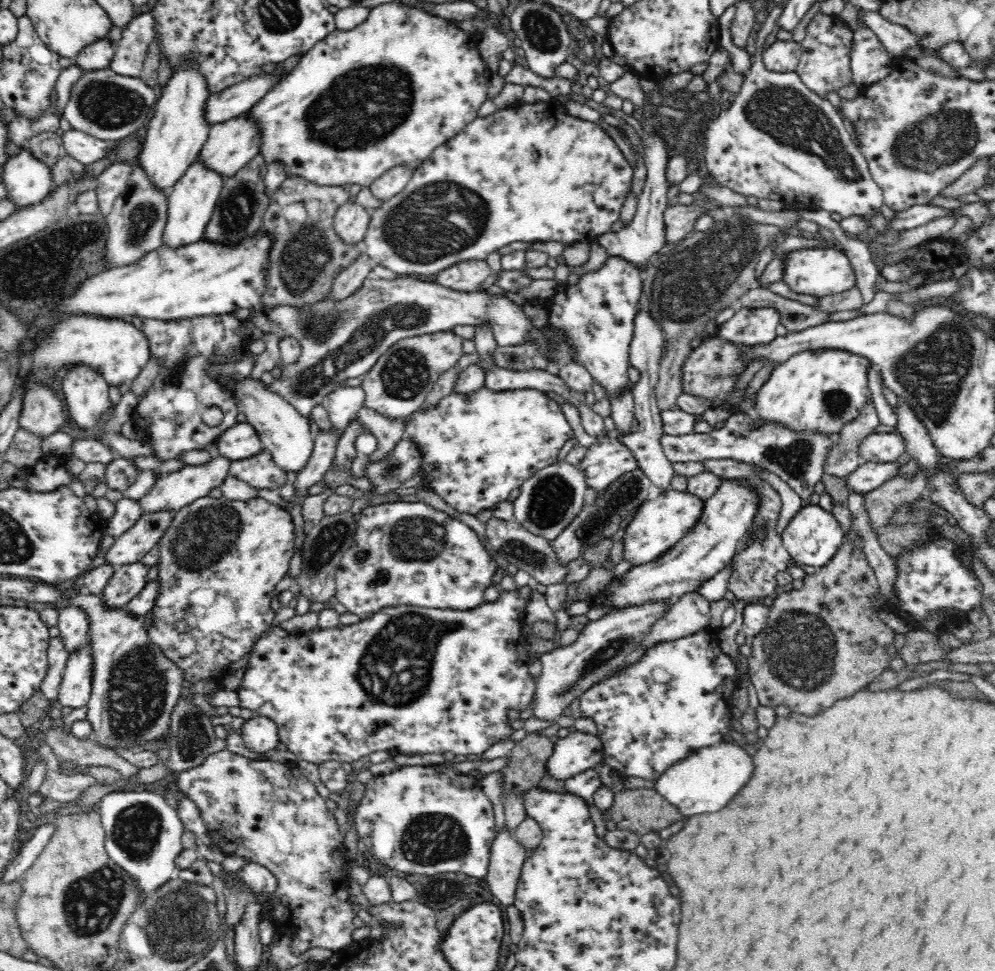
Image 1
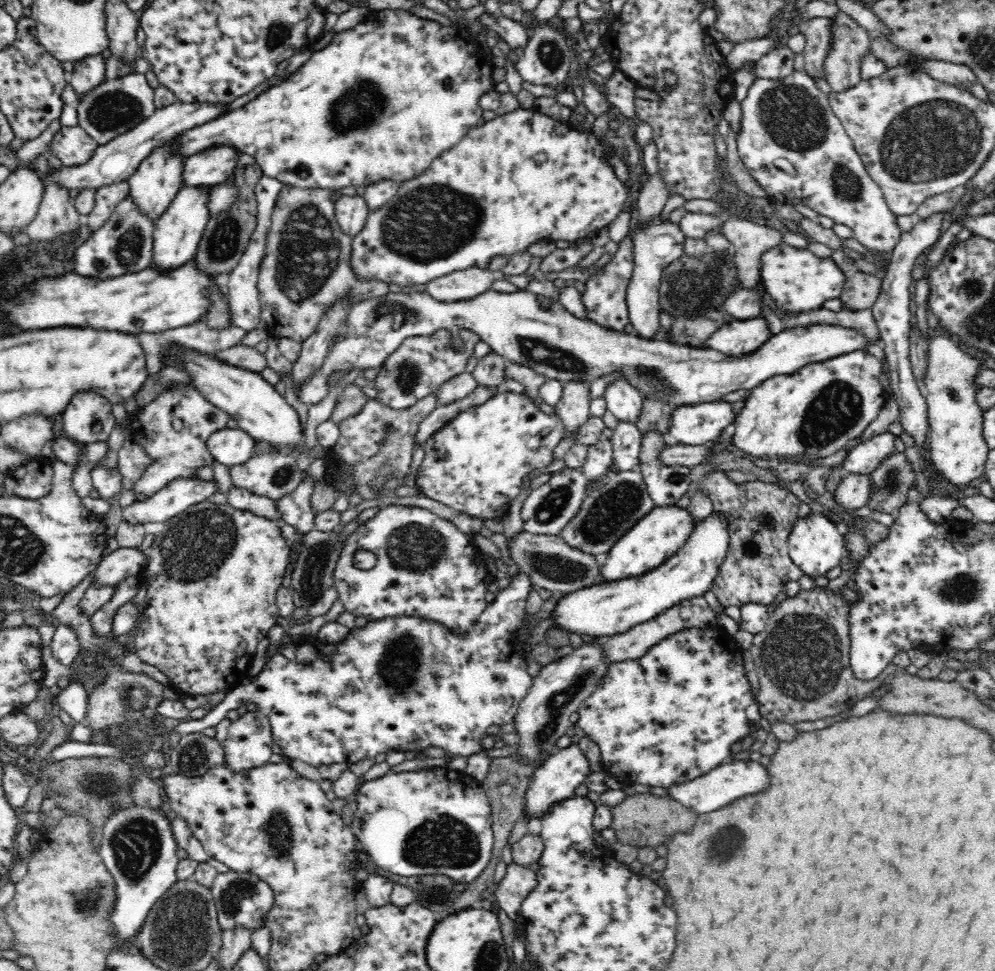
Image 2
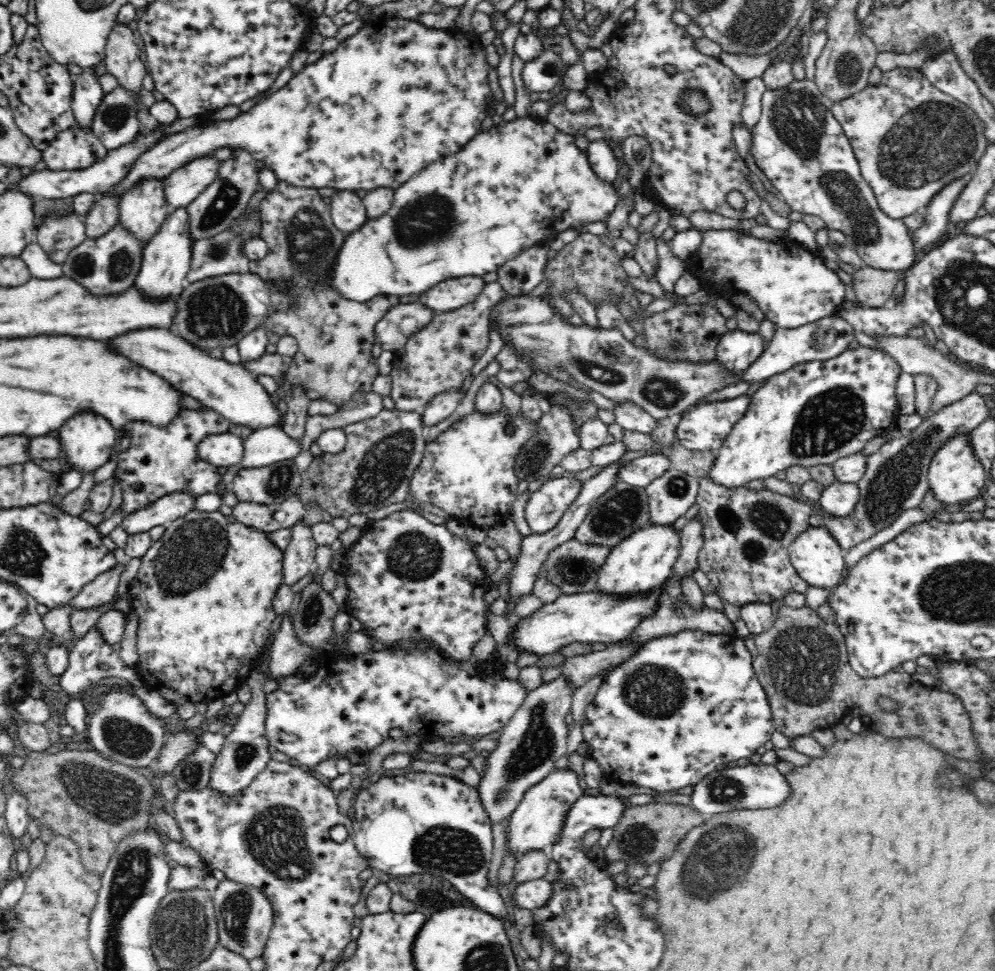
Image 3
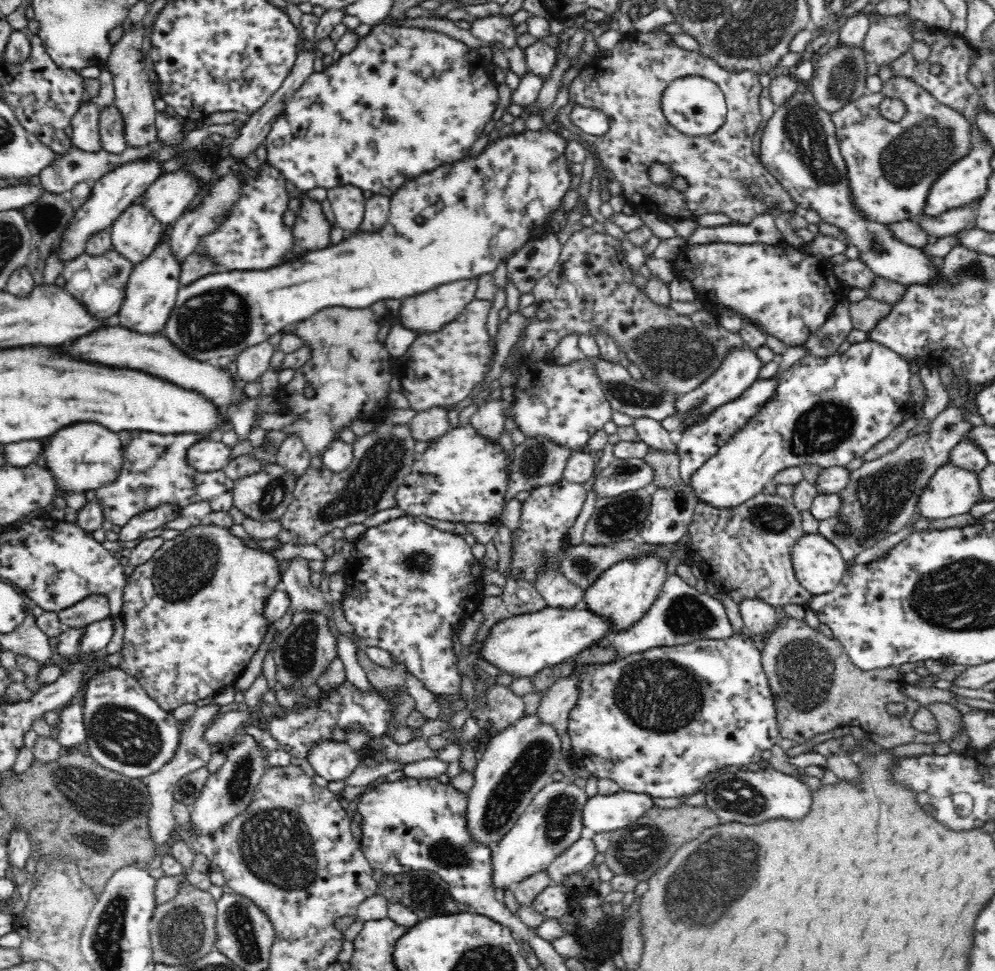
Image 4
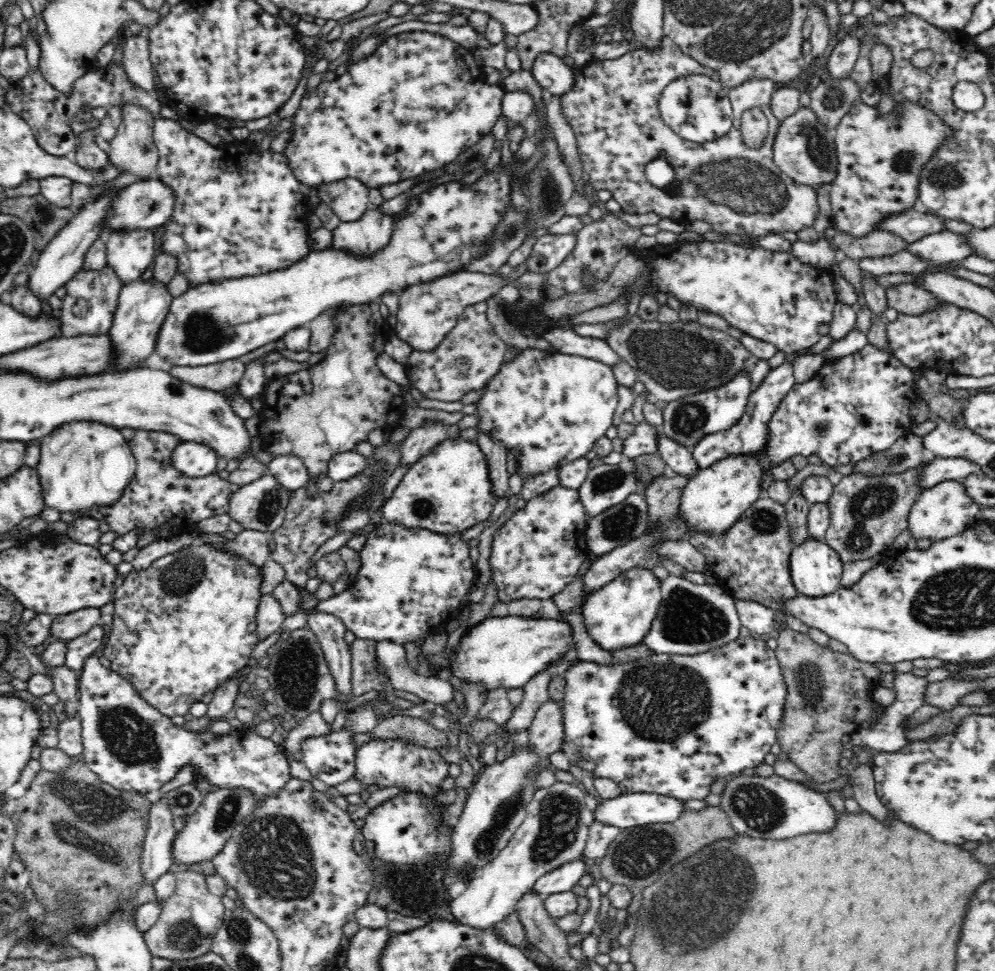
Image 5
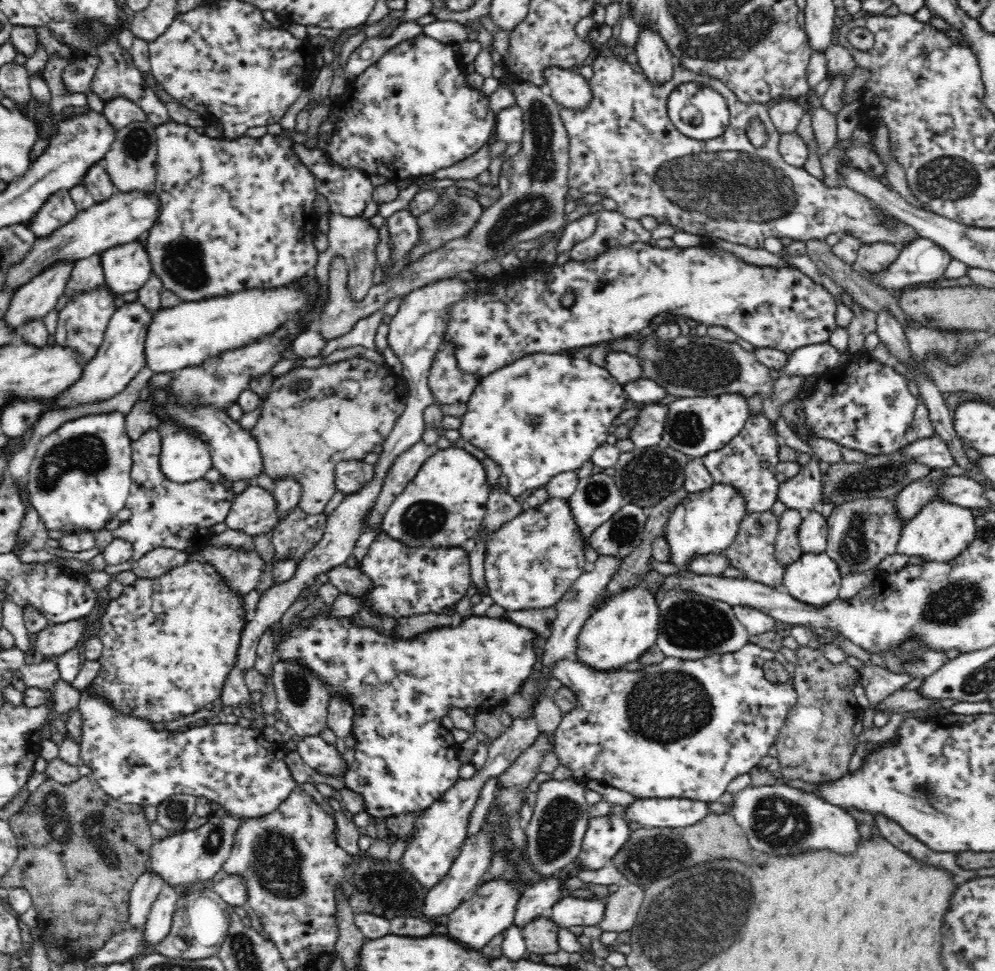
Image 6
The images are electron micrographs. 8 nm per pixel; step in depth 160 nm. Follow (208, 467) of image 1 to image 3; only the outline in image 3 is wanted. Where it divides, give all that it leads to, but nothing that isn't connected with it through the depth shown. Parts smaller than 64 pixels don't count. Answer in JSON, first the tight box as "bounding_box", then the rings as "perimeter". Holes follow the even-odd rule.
{"bounding_box":[121,491,195,535],"perimeter":[[[183,491],[168,494],[160,501],[126,515],[121,526],[128,535],[141,532],[148,533],[154,526],[162,526],[188,514],[194,508],[194,501],[195,498]]]}

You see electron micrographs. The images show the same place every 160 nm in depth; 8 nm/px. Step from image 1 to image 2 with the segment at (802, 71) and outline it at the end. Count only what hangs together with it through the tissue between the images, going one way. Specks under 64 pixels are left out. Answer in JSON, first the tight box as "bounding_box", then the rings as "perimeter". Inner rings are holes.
{"bounding_box":[799,18,832,80],"perimeter":[[[810,18],[799,23],[799,33],[806,37],[804,72],[816,80],[824,76],[822,66],[832,40],[832,24],[830,18]]]}

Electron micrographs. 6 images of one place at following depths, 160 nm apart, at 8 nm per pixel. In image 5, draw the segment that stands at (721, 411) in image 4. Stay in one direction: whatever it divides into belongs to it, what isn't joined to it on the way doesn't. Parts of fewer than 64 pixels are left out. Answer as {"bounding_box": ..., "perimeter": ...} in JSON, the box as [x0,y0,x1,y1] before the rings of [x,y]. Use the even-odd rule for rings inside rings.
{"bounding_box":[691,349,816,469],"perimeter":[[[804,349],[798,353],[787,356],[783,363],[770,370],[760,386],[758,386],[757,389],[753,389],[742,418],[740,418],[734,426],[731,426],[724,432],[717,432],[709,434],[708,436],[704,435],[700,439],[700,442],[691,450],[692,456],[694,456],[696,462],[698,462],[697,465],[700,469],[708,468],[715,462],[718,462],[720,459],[725,459],[726,457],[737,457],[738,455],[742,455],[742,457],[755,457],[765,451],[769,441],[768,423],[772,415],[776,412],[778,405],[782,402],[782,399],[795,385],[794,359],[807,355],[816,355],[815,353],[807,352],[807,350],[808,349]]]}

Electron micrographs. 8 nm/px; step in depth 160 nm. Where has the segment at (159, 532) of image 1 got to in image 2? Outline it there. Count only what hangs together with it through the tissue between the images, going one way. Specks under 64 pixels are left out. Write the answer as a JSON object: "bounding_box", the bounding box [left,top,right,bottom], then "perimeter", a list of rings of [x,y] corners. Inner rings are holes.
{"bounding_box":[92,547,146,587],"perimeter":[[[120,547],[118,550],[105,556],[95,568],[92,587],[116,587],[125,578],[136,576],[142,564],[146,562],[144,553],[136,548]]]}

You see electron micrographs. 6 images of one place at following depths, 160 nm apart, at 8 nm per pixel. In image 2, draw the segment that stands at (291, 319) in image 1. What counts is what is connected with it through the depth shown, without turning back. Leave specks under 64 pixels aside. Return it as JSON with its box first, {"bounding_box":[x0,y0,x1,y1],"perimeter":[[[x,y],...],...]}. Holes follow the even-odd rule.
{"bounding_box":[299,290,870,410],"perimeter":[[[488,290],[473,299],[460,302],[438,302],[427,293],[412,292],[408,294],[386,294],[364,302],[356,303],[350,308],[345,325],[333,340],[333,344],[317,373],[299,390],[299,399],[304,404],[318,404],[328,394],[328,376],[336,370],[370,370],[382,366],[406,338],[431,336],[436,330],[447,328],[451,334],[451,346],[456,352],[464,352],[466,345],[460,336],[460,328],[468,328],[480,336],[480,339],[492,348],[492,351],[502,356],[506,361],[526,366],[547,379],[565,382],[576,381],[590,384],[597,378],[615,374],[614,380],[626,381],[638,389],[644,399],[656,399],[676,410],[682,405],[697,405],[704,402],[719,400],[725,394],[735,390],[748,392],[762,384],[768,378],[776,375],[794,374],[800,367],[812,362],[826,362],[842,354],[856,350],[865,350],[870,344],[864,335],[854,329],[833,324],[808,324],[783,328],[764,342],[761,348],[748,356],[733,358],[710,348],[690,348],[660,339],[646,339],[624,330],[610,330],[597,322],[578,319],[558,301],[552,301],[550,296],[542,296],[528,290],[500,293]]]}

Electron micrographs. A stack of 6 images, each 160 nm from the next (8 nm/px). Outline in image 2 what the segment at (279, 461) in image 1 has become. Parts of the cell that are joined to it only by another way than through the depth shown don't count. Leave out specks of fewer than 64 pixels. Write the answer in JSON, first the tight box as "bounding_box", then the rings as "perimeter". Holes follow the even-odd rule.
{"bounding_box":[158,343,303,450],"perimeter":[[[169,343],[164,347],[160,347],[158,349],[158,365],[159,367],[182,369],[188,375],[188,385],[192,385],[208,403],[214,405],[217,409],[222,409],[232,421],[237,422],[238,429],[248,433],[255,440],[265,440],[265,442],[269,442],[269,444],[273,444],[277,448],[287,448],[287,450],[303,442],[302,426],[300,425],[298,413],[274,389],[274,386],[262,379],[260,373],[226,364],[226,362],[222,362],[210,354],[188,349],[180,345],[180,343]]]}

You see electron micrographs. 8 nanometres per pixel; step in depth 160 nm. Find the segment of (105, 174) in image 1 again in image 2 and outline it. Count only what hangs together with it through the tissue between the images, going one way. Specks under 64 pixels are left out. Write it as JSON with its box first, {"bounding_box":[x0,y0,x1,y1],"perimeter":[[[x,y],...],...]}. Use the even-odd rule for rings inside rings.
{"bounding_box":[86,181,128,232],"perimeter":[[[127,181],[117,182],[110,186],[97,188],[95,191],[95,206],[93,212],[86,216],[87,226],[91,232],[99,230],[112,216],[122,199],[128,197]]]}

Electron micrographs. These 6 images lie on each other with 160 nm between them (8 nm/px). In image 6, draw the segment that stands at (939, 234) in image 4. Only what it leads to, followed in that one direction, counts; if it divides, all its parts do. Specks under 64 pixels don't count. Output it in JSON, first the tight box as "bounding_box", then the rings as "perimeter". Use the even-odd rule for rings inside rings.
{"bounding_box":[560,57,917,248],"perimeter":[[[595,57],[595,60],[591,64],[595,75],[589,81],[591,86],[591,93],[593,94],[593,99],[589,104],[587,109],[583,111],[576,111],[570,108],[563,107],[560,111],[564,126],[566,127],[569,136],[569,174],[568,182],[571,190],[576,191],[578,194],[598,194],[602,200],[603,198],[612,198],[612,200],[618,205],[617,212],[620,212],[625,218],[640,220],[645,216],[654,217],[659,224],[672,225],[673,228],[679,232],[684,231],[688,234],[696,235],[699,237],[716,237],[717,239],[726,240],[733,244],[748,246],[751,248],[764,248],[764,242],[766,239],[774,237],[777,239],[789,238],[793,241],[798,242],[808,242],[808,240],[816,240],[817,242],[825,242],[830,235],[837,235],[840,238],[844,236],[853,236],[856,238],[861,245],[870,245],[874,243],[896,243],[903,241],[910,241],[914,239],[917,235],[915,229],[908,224],[900,224],[900,228],[896,232],[889,232],[883,220],[879,218],[877,210],[873,207],[873,202],[871,202],[868,197],[852,191],[852,189],[842,186],[839,188],[828,188],[826,187],[820,179],[810,175],[804,169],[804,167],[796,168],[795,166],[790,166],[784,159],[779,151],[779,138],[781,137],[776,132],[776,127],[769,117],[769,105],[764,105],[764,103],[756,103],[753,105],[740,102],[738,97],[732,93],[732,91],[726,88],[724,83],[720,82],[720,79],[706,77],[704,75],[696,75],[692,71],[682,67],[680,64],[675,64],[674,74],[670,82],[664,83],[661,87],[652,85],[646,75],[642,72],[639,63],[636,65],[629,64],[627,61],[622,62],[615,57]],[[694,82],[698,85],[704,85],[705,87],[710,87],[714,91],[718,91],[726,101],[726,107],[728,107],[728,113],[730,113],[730,122],[728,122],[728,128],[716,136],[716,138],[708,138],[708,140],[696,140],[695,138],[690,138],[685,134],[682,134],[680,130],[672,124],[670,120],[667,102],[671,91],[677,89],[680,85]],[[753,120],[758,120],[765,127],[765,132],[768,136],[766,142],[760,147],[754,147],[746,135],[746,128],[751,124]]]}

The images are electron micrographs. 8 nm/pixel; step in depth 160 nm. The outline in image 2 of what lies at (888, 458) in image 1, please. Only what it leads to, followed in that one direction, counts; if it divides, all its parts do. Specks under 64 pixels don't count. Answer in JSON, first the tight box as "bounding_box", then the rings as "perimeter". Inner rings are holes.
{"bounding_box":[841,431,896,475],"perimeter":[[[887,431],[850,446],[841,462],[843,474],[868,475],[892,452],[896,452],[896,435]]]}

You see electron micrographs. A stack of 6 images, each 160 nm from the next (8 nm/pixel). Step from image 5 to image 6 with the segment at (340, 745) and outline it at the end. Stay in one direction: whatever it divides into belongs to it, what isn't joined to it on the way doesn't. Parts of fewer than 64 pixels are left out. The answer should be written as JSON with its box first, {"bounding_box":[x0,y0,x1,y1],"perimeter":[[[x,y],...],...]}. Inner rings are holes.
{"bounding_box":[297,736,348,774],"perimeter":[[[320,736],[298,739],[297,752],[306,765],[320,774],[338,774],[348,770],[336,748],[326,744]]]}

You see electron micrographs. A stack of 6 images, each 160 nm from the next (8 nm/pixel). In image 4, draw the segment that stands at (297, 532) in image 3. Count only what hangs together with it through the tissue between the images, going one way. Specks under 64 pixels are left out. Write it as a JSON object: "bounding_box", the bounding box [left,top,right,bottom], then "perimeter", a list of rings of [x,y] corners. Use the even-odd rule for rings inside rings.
{"bounding_box":[280,558,326,613],"perimeter":[[[304,558],[289,561],[289,568],[281,578],[280,587],[288,593],[291,608],[296,612],[323,613],[326,601],[319,587],[310,581],[310,569]]]}

